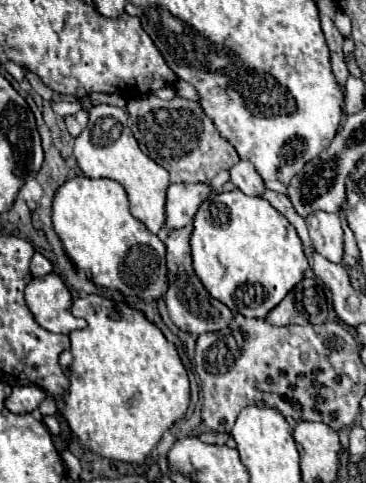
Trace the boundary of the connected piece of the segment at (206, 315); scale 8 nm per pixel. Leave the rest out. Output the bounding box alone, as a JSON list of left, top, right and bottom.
[163,225,233,335]

